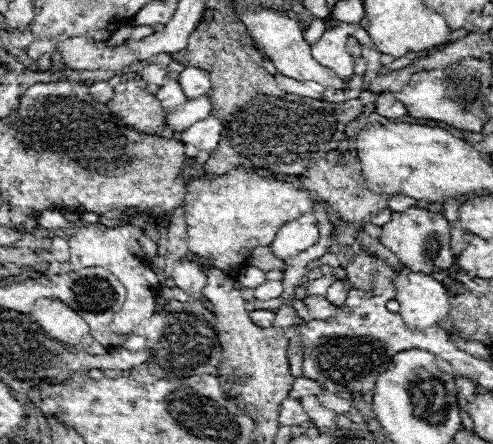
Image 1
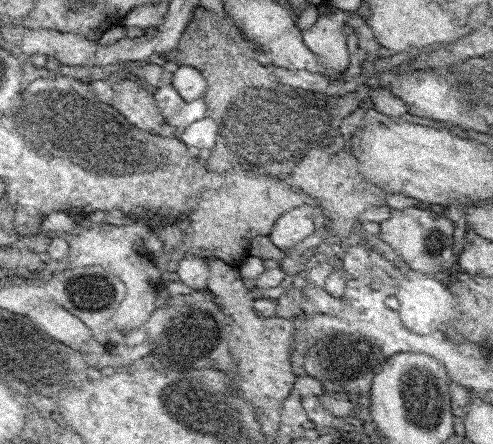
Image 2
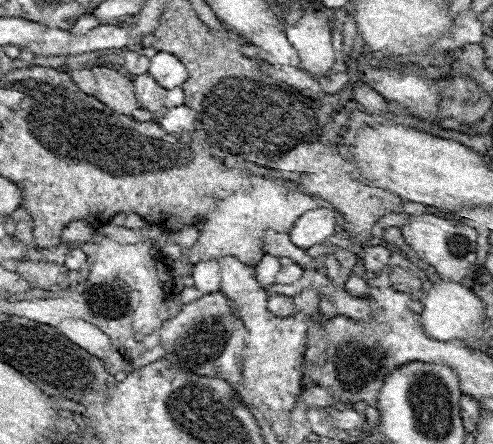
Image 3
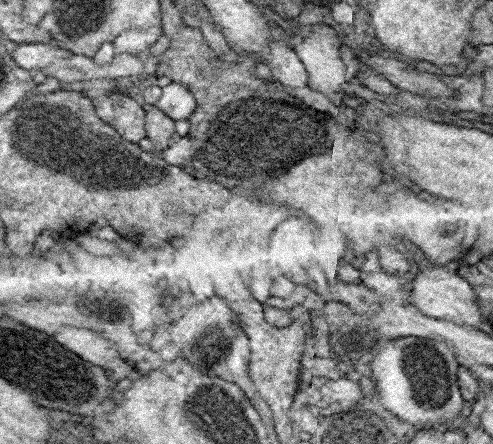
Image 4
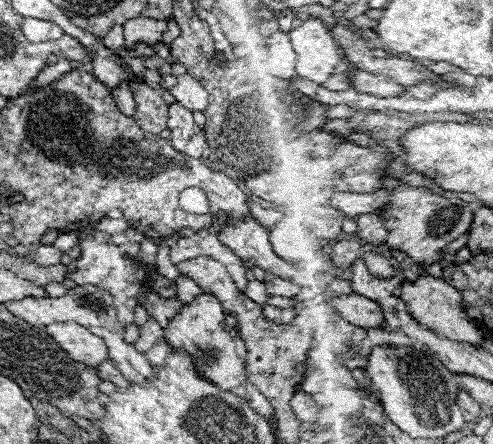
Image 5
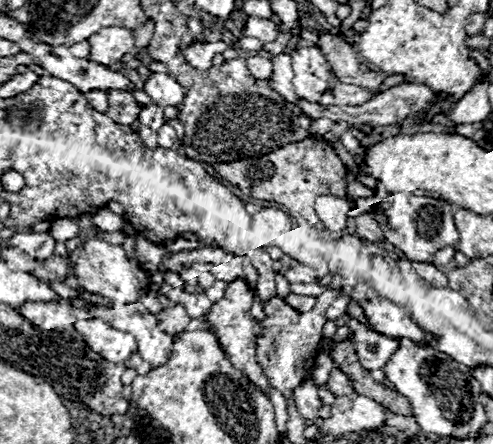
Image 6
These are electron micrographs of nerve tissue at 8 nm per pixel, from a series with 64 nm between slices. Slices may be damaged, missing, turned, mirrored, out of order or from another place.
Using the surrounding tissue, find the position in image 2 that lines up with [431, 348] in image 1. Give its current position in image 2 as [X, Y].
[426, 350]

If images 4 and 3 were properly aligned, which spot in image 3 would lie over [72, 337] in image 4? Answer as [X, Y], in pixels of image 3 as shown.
[82, 331]

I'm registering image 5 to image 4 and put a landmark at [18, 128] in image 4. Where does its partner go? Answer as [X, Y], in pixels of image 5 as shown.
[29, 117]

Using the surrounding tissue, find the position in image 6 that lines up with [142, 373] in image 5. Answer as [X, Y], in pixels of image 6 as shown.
[160, 353]

